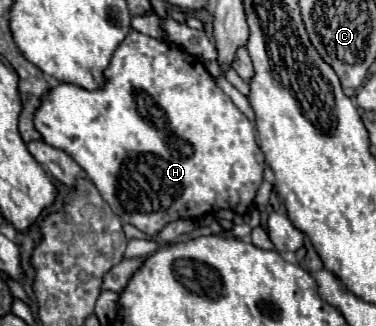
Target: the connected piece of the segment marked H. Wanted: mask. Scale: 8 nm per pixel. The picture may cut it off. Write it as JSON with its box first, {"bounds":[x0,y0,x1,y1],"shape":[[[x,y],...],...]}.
{"bounds":[34,32,264,236],"shape":[[[130,32],[120,42],[120,46],[112,54],[112,60],[110,60],[108,68],[104,70],[104,84],[98,86],[96,90],[86,90],[82,86],[68,84],[68,82],[60,82],[60,84],[52,86],[42,96],[40,106],[34,112],[34,126],[36,126],[36,130],[42,134],[42,138],[48,144],[68,152],[84,168],[84,172],[96,184],[96,188],[102,194],[102,198],[108,202],[112,212],[116,212],[116,216],[120,216],[122,222],[136,226],[138,230],[142,230],[148,236],[152,236],[158,230],[162,230],[162,226],[166,222],[172,222],[172,220],[178,220],[178,218],[198,218],[198,216],[204,216],[208,212],[218,212],[222,208],[230,208],[236,214],[246,214],[252,208],[254,196],[256,196],[256,192],[258,192],[258,188],[262,184],[264,154],[256,144],[254,124],[214,84],[212,76],[206,72],[206,68],[202,66],[202,62],[196,56],[192,56],[192,54],[188,54],[184,50],[178,50],[176,44],[170,44],[170,42],[160,40],[160,38],[150,38],[150,36],[140,34],[140,32]]]}

